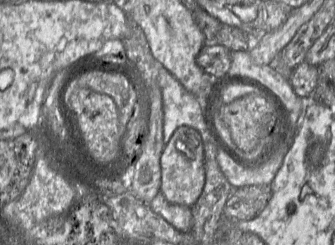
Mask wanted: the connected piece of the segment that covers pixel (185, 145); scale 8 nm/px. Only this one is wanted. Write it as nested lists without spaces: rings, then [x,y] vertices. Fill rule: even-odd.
[[[189,126],[178,127],[165,145],[160,158],[161,187],[164,197],[173,204],[192,207],[205,184],[204,143],[201,134]]]

